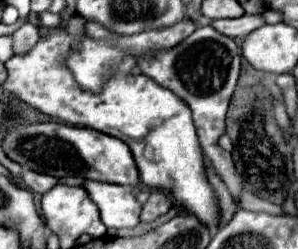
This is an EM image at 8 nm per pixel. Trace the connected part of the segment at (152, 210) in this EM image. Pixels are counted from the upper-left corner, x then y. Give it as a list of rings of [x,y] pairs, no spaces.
[[[152,190],[152,194],[150,194],[146,206],[142,208],[140,222],[152,222],[152,220],[156,220],[158,216],[166,214],[166,212],[170,210],[170,206],[172,206],[172,202],[170,202],[170,198],[168,198],[164,192]]]

